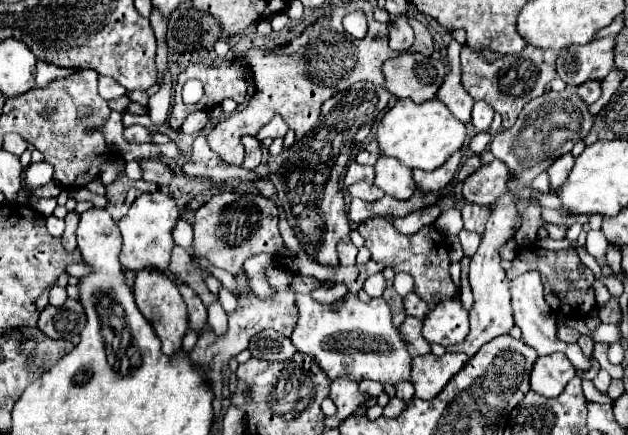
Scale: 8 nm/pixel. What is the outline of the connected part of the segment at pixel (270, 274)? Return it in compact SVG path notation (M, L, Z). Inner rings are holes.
M271 263L267 269L265 269L265 277L271 285L271 289L275 291L275 297L273 299L259 299L255 297L249 287L245 293L241 293L237 297L237 309L229 315L229 325L227 325L227 331L223 337L217 337L211 329L211 325L207 323L201 333L199 333L199 341L195 345L195 349L189 353L191 359L203 367L203 371L207 373L213 389L215 389L215 417L221 415L221 387L223 387L223 369L229 367L229 361L239 355L243 349L247 349L249 345L249 339L253 335L257 335L259 331L263 329L275 329L279 333L283 333L285 337L291 337L293 333L293 327L297 323L297 307L295 307L295 293L291 289L291 283L293 283L293 277L295 277L295 271L283 267L283 265L277 265L277 263Z

